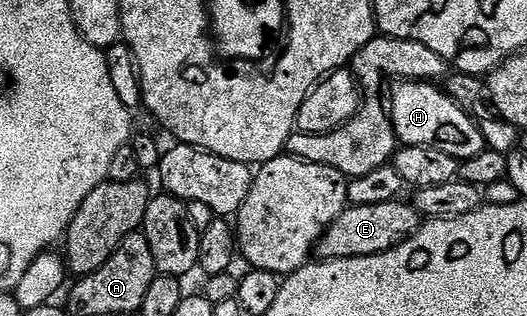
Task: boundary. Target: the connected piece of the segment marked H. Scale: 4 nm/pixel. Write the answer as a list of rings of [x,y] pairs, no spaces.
[[[404,79],[395,85],[392,97],[390,93],[390,112],[396,138],[401,144],[436,146],[459,161],[473,158],[486,148],[480,126],[458,101],[432,86],[435,84]]]

